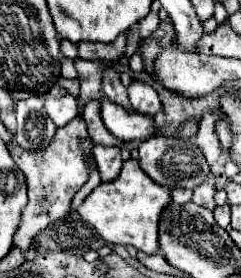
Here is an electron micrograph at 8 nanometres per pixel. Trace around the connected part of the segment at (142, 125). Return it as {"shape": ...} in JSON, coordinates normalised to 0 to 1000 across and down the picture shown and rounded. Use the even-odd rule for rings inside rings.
{"shape":[[[448,356],[423,363],[423,435],[448,457],[448,471],[506,507],[614,500],[656,478],[656,450],[639,421],[523,399],[515,385],[456,371]]]}

